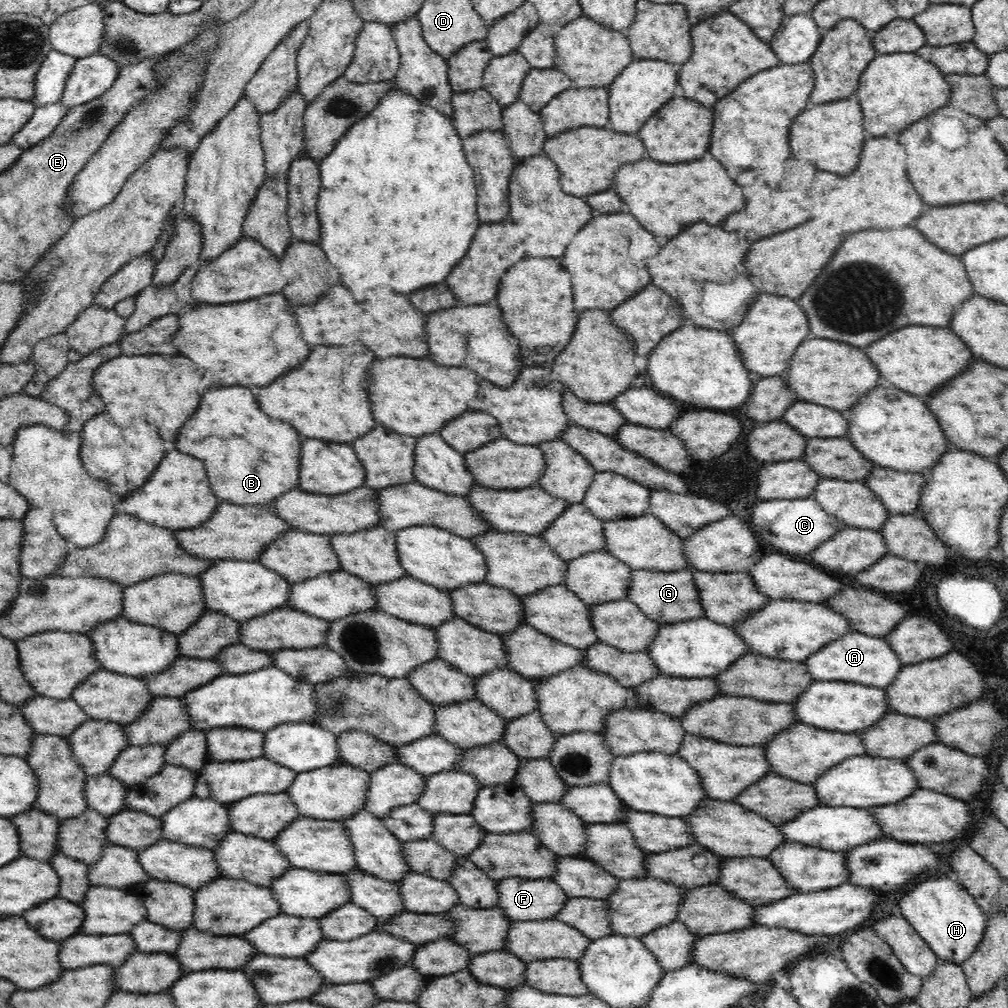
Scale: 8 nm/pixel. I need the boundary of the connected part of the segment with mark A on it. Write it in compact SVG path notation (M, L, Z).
M856 631L826 644L824 648L813 652L803 663L814 681L846 681L878 688L886 688L893 683L904 665L885 638L870 637Z

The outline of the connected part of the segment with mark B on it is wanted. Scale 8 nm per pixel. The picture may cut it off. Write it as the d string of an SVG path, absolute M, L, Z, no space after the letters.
M208 388L200 408L178 432L175 448L205 464L212 492L221 502L266 505L299 486L302 435L258 408L248 388Z

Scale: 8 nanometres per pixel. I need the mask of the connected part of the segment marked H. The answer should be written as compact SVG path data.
M938 874L918 879L910 890L902 893L898 906L904 918L938 957L960 966L978 948L987 925L986 913L982 912L974 897L956 881L955 876Z

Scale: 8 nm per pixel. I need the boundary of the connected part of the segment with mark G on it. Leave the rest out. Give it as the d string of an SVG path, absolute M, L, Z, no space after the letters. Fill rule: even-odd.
M686 569L678 572L634 570L630 592L626 599L638 605L638 609L646 617L658 621L660 625L676 624L681 620L704 617L702 598L694 585L692 571Z

